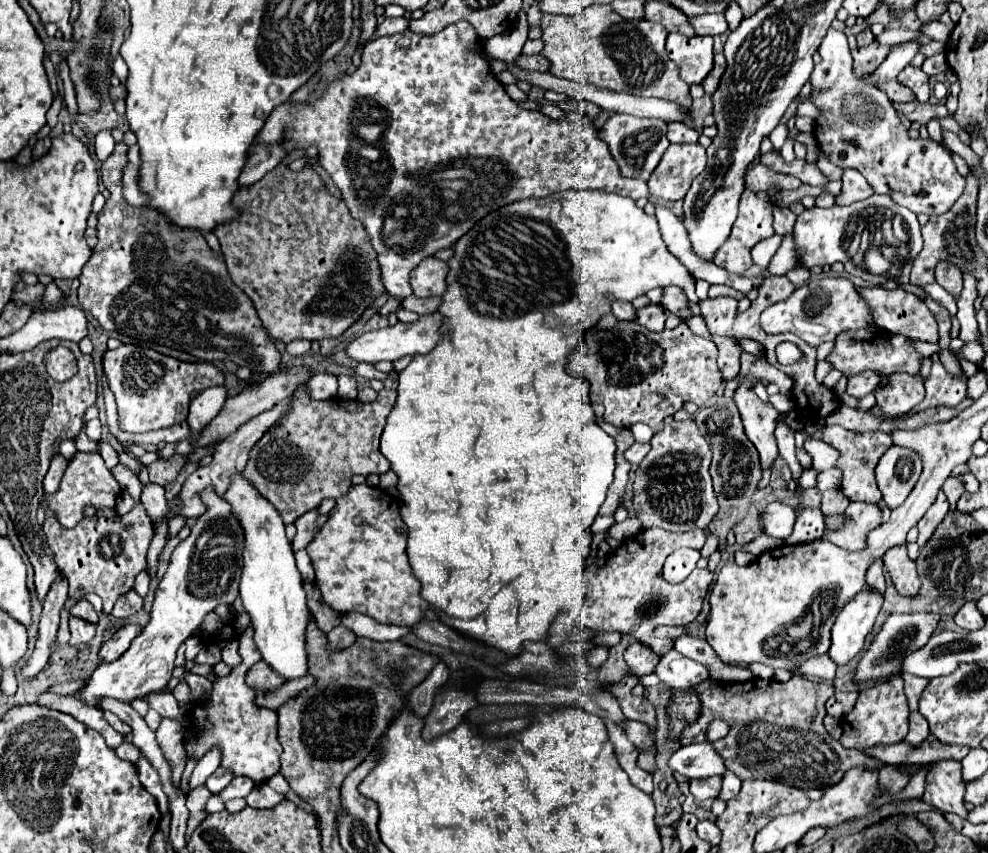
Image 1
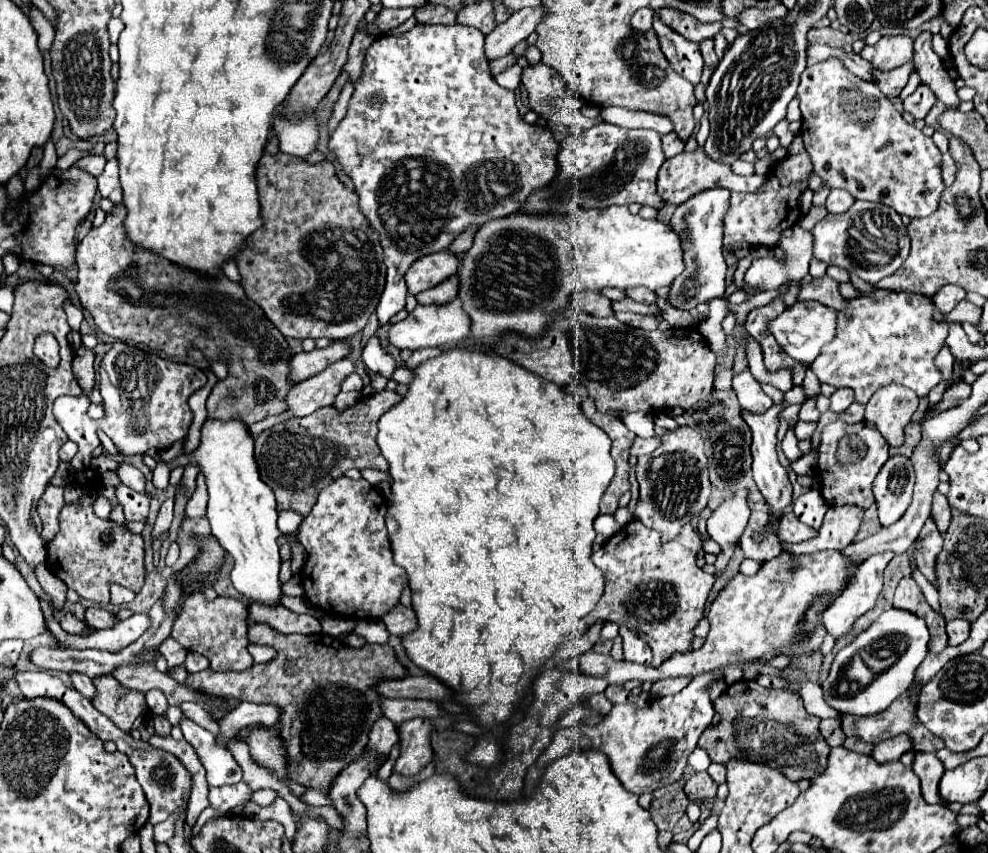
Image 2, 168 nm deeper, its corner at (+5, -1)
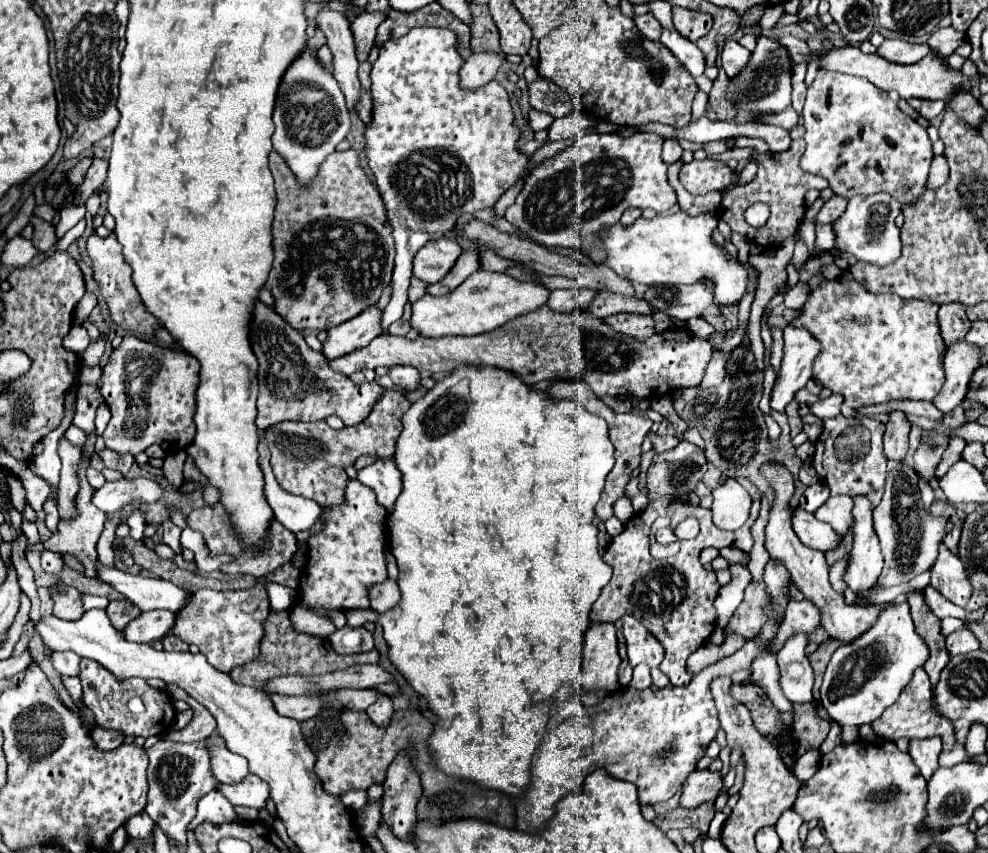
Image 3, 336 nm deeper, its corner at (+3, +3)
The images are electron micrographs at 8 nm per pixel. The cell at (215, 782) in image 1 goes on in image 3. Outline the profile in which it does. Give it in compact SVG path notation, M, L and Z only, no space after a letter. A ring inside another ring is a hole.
M211 735L207 743L209 743L209 753L211 753L213 773L219 783L235 785L235 783L241 783L249 775L245 759L237 757L235 753L229 753L229 749L225 749L225 741L221 741L219 735Z

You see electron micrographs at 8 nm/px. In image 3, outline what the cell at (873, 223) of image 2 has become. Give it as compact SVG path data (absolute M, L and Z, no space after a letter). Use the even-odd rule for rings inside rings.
M879 191L877 195L857 195L847 203L847 211L839 217L835 223L837 233L837 251L843 257L855 257L859 261L867 261L873 265L887 265L889 261L895 261L901 255L901 241L899 241L899 229L895 227L895 217L901 213L901 203L893 199L889 193Z

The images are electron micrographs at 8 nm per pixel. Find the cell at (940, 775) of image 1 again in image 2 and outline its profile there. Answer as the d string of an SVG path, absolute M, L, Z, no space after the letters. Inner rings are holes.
M923 753L923 755L915 755L915 763L913 763L913 771L915 775L921 779L921 791L923 791L923 799L931 805L943 805L943 797L939 793L939 781L945 773L943 763L935 757L935 753Z

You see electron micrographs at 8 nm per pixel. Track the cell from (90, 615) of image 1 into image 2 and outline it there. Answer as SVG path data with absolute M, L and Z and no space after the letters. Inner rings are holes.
M87 607L85 609L85 623L95 629L107 629L107 627L115 625L115 617L101 607Z

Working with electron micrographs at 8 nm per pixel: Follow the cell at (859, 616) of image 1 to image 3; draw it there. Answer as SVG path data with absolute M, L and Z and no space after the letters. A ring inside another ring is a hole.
M867 495L853 497L853 549L847 561L843 581L859 595L859 591L873 589L877 577L881 575L881 549L879 539L873 531L873 505Z

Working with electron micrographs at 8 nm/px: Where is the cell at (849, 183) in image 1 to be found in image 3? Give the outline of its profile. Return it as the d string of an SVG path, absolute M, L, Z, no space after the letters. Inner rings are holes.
M835 195L835 197L831 197L829 201L825 201L825 205L821 207L821 211L817 213L817 217L815 217L815 225L835 223L835 221L843 215L845 207L847 207L847 199L837 197L837 195Z

